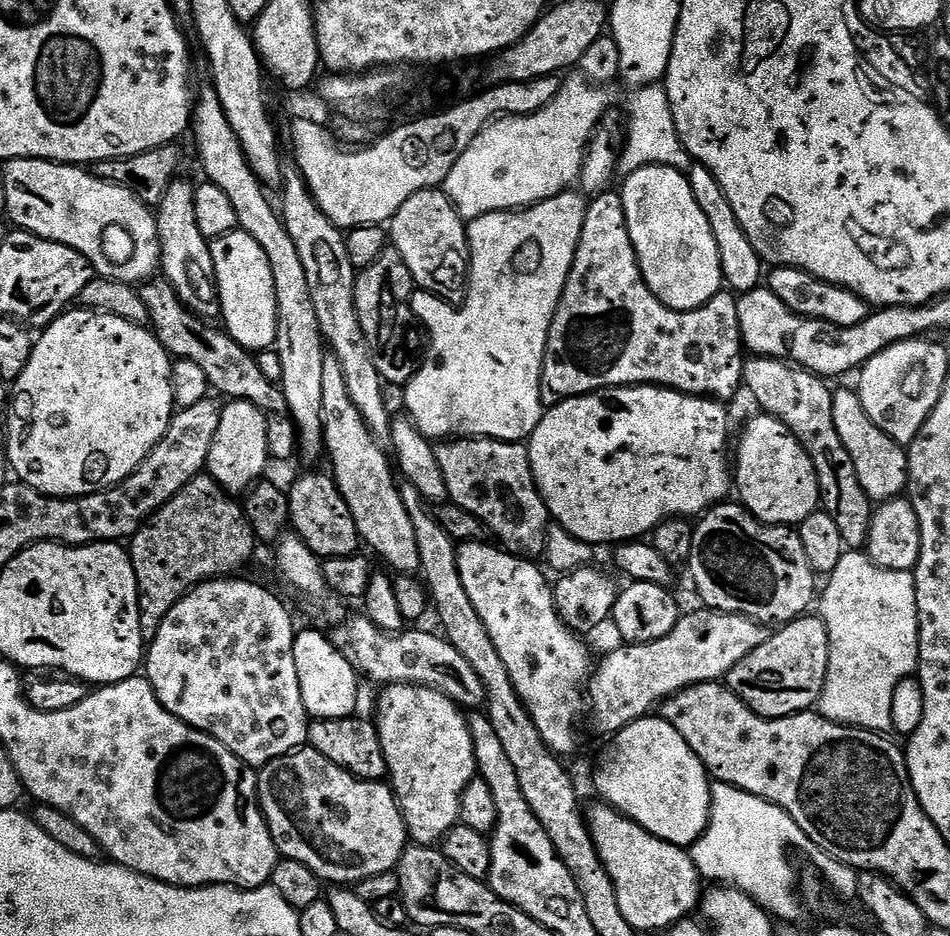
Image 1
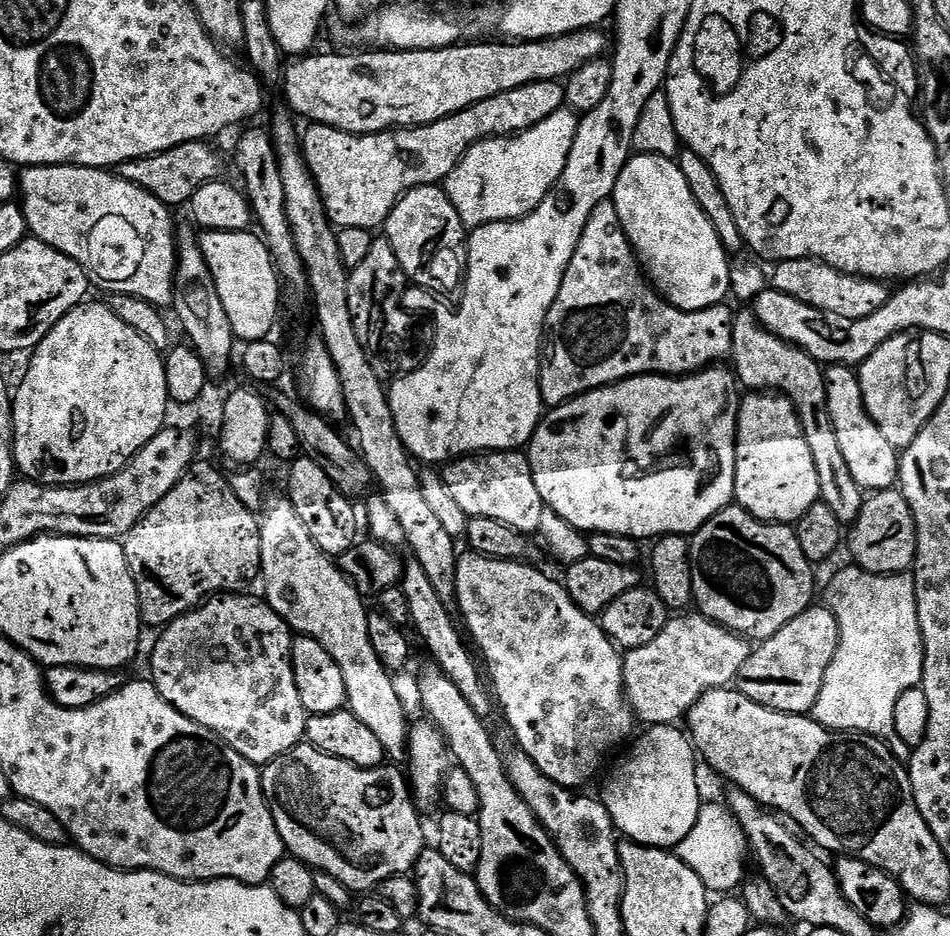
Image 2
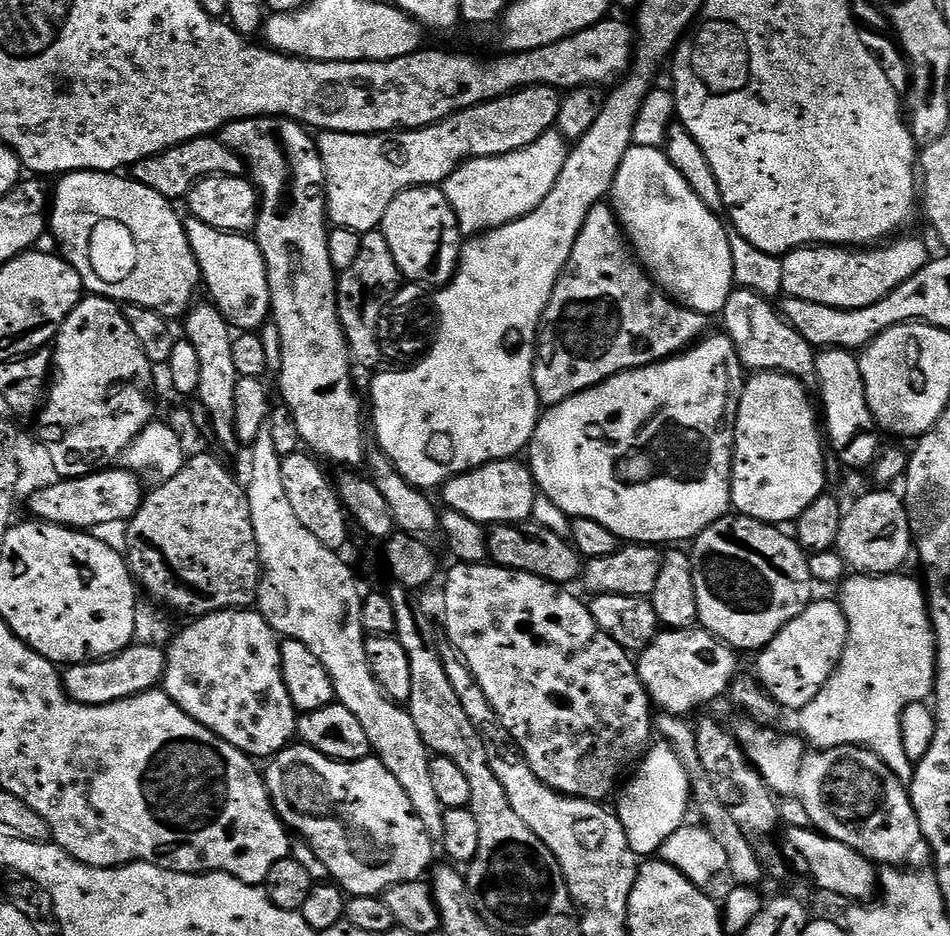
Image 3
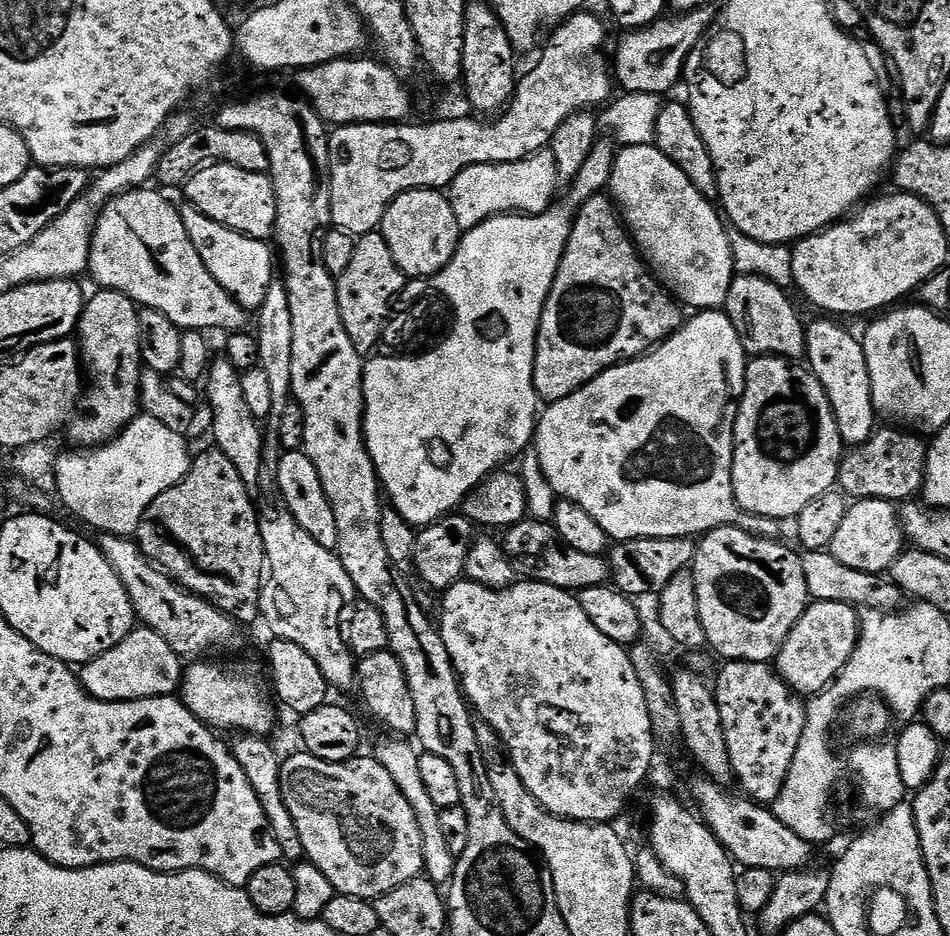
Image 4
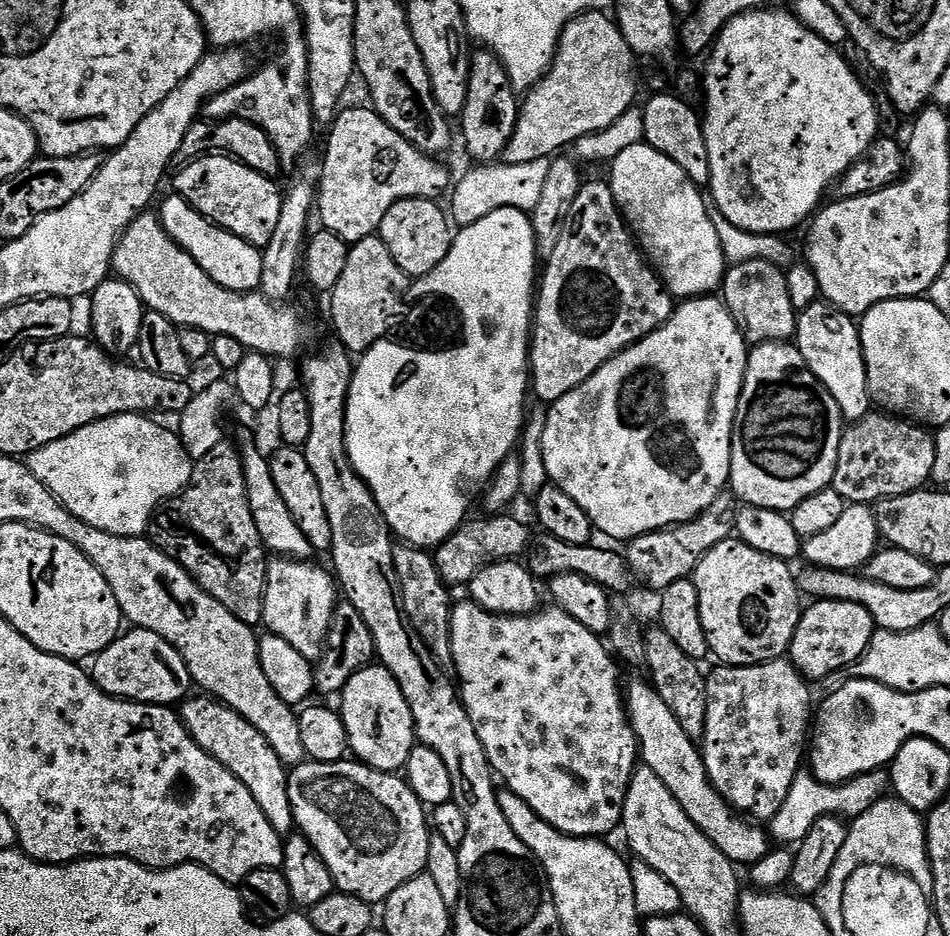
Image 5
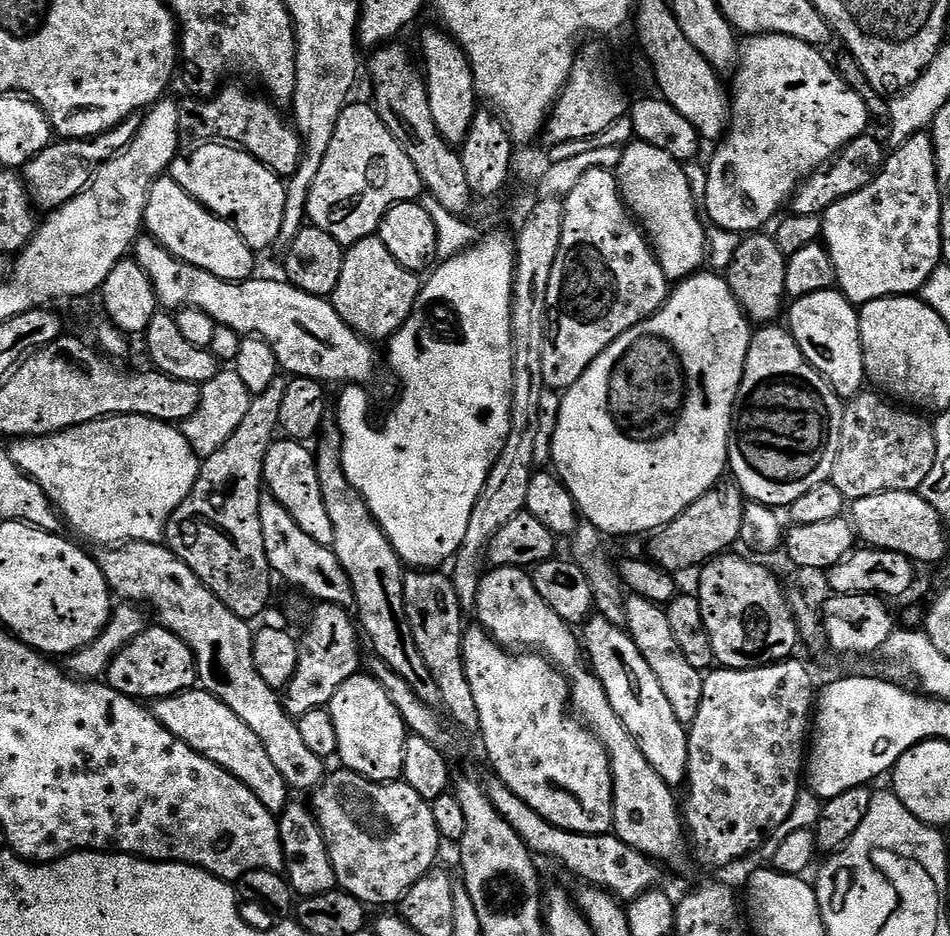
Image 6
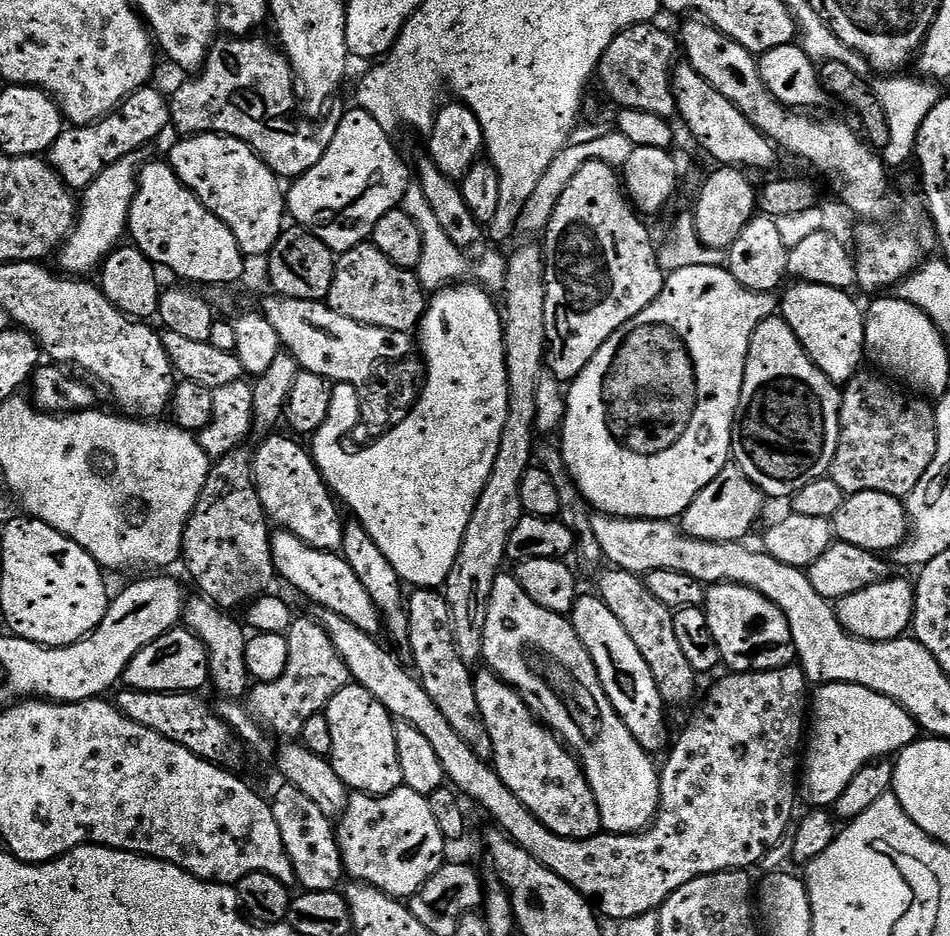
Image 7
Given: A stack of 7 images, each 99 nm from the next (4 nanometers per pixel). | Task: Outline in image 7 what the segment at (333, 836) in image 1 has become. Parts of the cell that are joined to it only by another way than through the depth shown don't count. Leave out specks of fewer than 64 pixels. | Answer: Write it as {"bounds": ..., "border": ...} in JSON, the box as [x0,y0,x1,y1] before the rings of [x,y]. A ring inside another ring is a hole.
{"bounds":[335,786,446,902],"border":[[[403,786],[385,796],[367,796],[365,792],[352,792],[348,797],[348,808],[335,829],[345,873],[352,876],[353,881],[370,884],[379,892],[395,896],[401,902],[411,898],[446,862],[446,841],[442,830],[438,830],[438,822],[434,822],[428,797]]]}

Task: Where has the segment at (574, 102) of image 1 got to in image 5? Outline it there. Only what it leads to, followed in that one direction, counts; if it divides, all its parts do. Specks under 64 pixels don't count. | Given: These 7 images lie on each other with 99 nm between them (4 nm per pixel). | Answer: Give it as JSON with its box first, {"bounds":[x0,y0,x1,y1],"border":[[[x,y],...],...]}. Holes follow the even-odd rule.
{"bounds":[450,159,551,227],"border":[[[538,159],[535,162],[518,164],[495,164],[479,165],[473,167],[456,186],[453,187],[452,208],[450,216],[455,225],[464,227],[473,225],[487,214],[493,213],[500,208],[514,208],[522,212],[531,213],[538,204],[539,196],[542,194],[543,183],[546,182],[546,173],[551,161],[549,159]]]}

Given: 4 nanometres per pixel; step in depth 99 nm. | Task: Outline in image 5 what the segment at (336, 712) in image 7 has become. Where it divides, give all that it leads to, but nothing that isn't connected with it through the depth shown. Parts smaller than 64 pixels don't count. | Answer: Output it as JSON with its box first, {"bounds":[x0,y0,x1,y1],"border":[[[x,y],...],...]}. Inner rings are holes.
{"bounds":[338,662,418,774],"border":[[[373,662],[358,670],[338,693],[339,700],[338,711],[346,726],[351,755],[379,772],[396,774],[407,769],[410,754],[418,746],[416,723],[398,678],[390,674],[387,666]]]}

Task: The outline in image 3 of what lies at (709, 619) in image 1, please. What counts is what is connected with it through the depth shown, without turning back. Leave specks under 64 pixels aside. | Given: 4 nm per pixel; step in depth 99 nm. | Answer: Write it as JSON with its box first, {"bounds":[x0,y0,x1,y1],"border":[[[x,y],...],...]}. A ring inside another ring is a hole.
{"bounds":[638,628,738,717],"border":[[[674,628],[657,635],[649,648],[638,656],[640,681],[648,692],[648,699],[660,712],[687,717],[688,712],[716,700],[731,689],[738,675],[737,653],[724,641],[705,632],[703,628]]]}

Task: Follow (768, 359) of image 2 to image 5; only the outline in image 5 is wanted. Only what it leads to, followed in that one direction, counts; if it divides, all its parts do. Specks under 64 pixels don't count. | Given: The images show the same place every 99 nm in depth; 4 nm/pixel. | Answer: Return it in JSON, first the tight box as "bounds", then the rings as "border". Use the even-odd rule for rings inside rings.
{"bounds":[722,260,798,345],"border":[[[751,260],[731,265],[724,274],[722,299],[749,345],[778,344],[795,337],[798,313],[790,302],[790,290],[786,290],[785,269],[774,262]]]}

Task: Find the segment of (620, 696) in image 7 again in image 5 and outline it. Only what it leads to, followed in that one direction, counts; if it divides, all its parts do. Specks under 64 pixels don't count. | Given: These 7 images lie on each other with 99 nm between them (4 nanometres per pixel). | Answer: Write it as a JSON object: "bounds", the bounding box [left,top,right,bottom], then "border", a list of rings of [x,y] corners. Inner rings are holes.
{"bounds":[626,679,770,866],"border":[[[647,679],[632,680],[629,684],[627,681],[626,707],[628,721],[631,722],[636,742],[640,745],[639,759],[643,767],[654,770],[654,774],[662,778],[666,790],[670,790],[678,806],[686,810],[686,818],[697,824],[702,834],[706,834],[706,838],[710,838],[710,842],[714,842],[714,846],[718,846],[718,850],[722,850],[722,854],[726,854],[726,858],[733,864],[751,866],[766,858],[770,850],[769,833],[759,823],[734,814],[732,805],[722,798],[722,794],[718,794],[708,777],[697,741],[691,740],[686,730],[678,726],[678,718],[674,718],[670,706],[662,702],[662,698]]]}

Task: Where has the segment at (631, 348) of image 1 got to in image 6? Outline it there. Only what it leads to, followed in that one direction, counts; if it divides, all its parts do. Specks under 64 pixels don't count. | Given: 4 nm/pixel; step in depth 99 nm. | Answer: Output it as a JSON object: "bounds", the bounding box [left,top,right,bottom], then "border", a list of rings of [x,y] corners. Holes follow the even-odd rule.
{"bounds":[542,169,670,390],"border":[[[592,169],[563,197],[562,242],[548,291],[548,341],[542,354],[542,378],[545,389],[566,390],[586,374],[590,362],[626,330],[638,326],[660,309],[670,295],[670,282],[656,261],[652,245],[624,207],[616,177],[606,169]]]}

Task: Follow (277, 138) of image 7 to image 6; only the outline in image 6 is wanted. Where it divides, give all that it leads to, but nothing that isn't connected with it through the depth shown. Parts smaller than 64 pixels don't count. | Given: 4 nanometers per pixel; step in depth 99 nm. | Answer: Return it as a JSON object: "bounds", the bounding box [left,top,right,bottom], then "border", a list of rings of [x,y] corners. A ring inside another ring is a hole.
{"bounds":[180,87,302,178],"border":[[[221,87],[215,96],[188,98],[180,104],[180,135],[185,141],[202,144],[230,144],[249,152],[274,175],[287,178],[298,170],[302,145],[300,133],[287,119],[280,117],[281,109],[267,99],[259,100],[244,88]]]}

